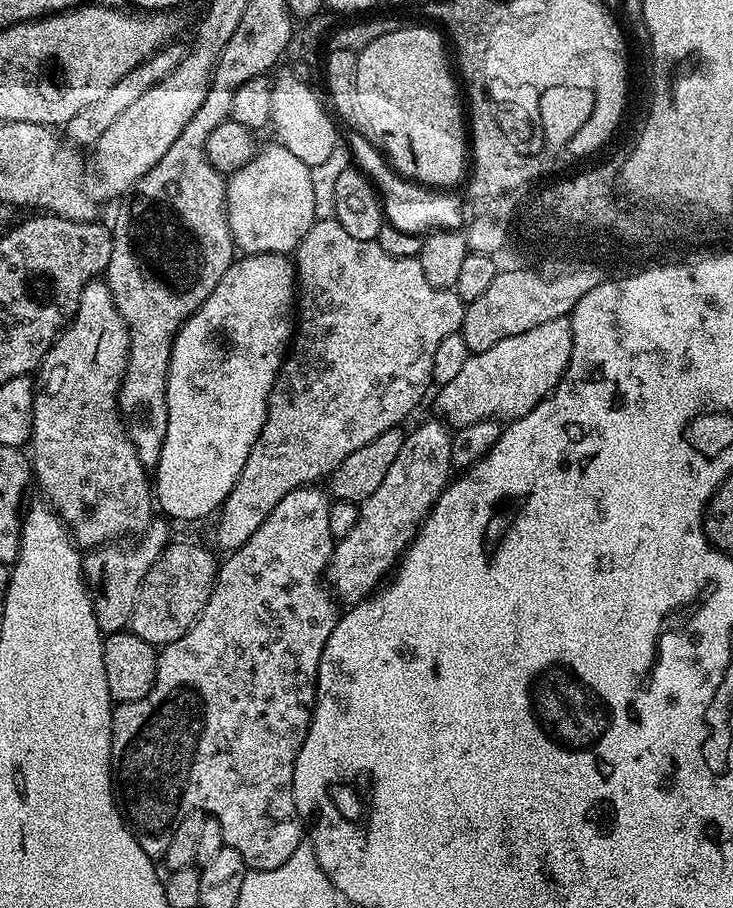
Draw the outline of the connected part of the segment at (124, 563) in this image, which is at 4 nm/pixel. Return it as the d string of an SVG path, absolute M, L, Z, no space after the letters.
M164 518L153 519L148 529L135 537L134 542L113 542L83 553L84 582L92 597L94 618L101 633L123 632L131 625L134 598L138 598L142 578L146 578L150 566L154 566L170 543L167 523L169 521Z

